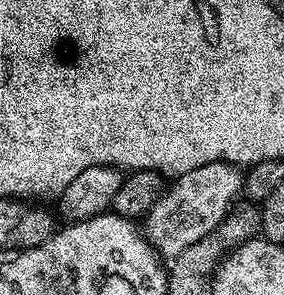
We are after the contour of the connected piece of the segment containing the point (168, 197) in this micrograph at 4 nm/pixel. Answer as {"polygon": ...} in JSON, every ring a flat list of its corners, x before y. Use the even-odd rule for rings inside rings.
{"polygon":[[227,161,206,163,180,174,165,188,162,199,148,212,146,236,152,242,153,249,161,258,175,259,182,251,186,251,186,247,190,247,190,243,198,243,215,231,241,193,241,170]]}

